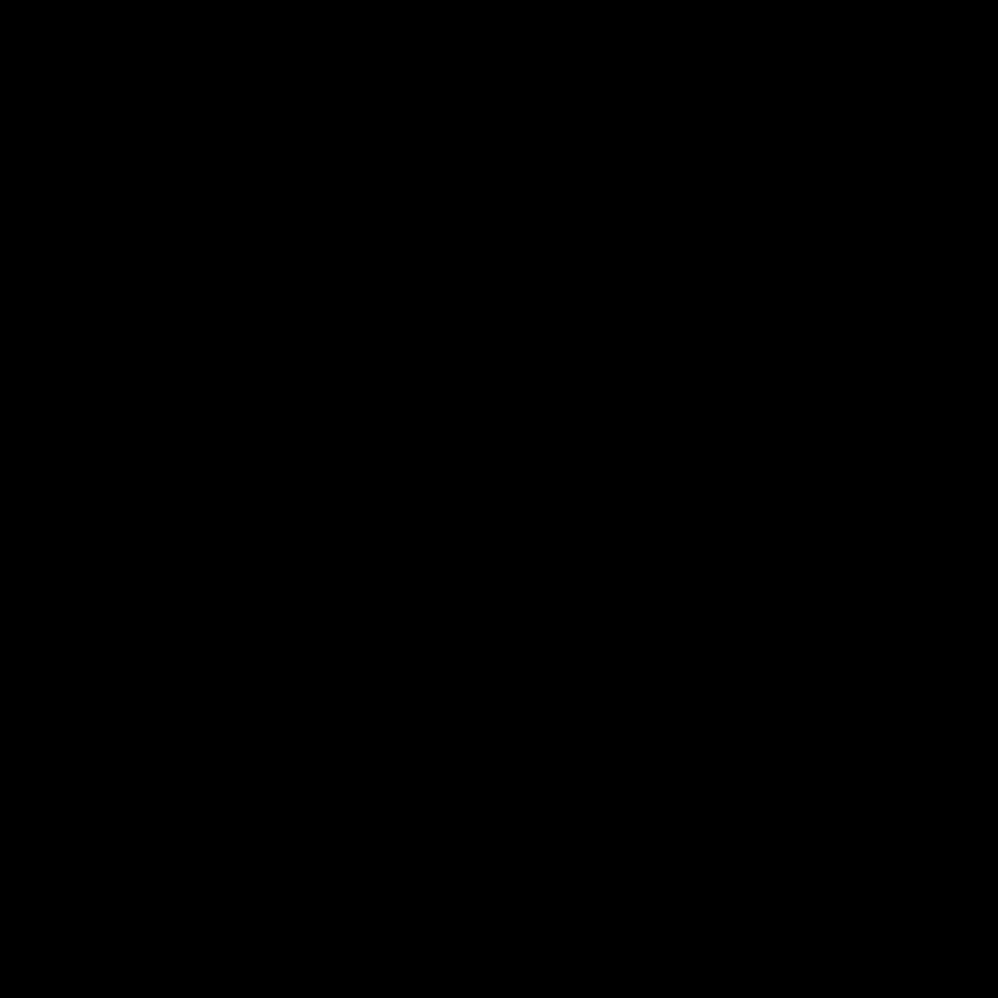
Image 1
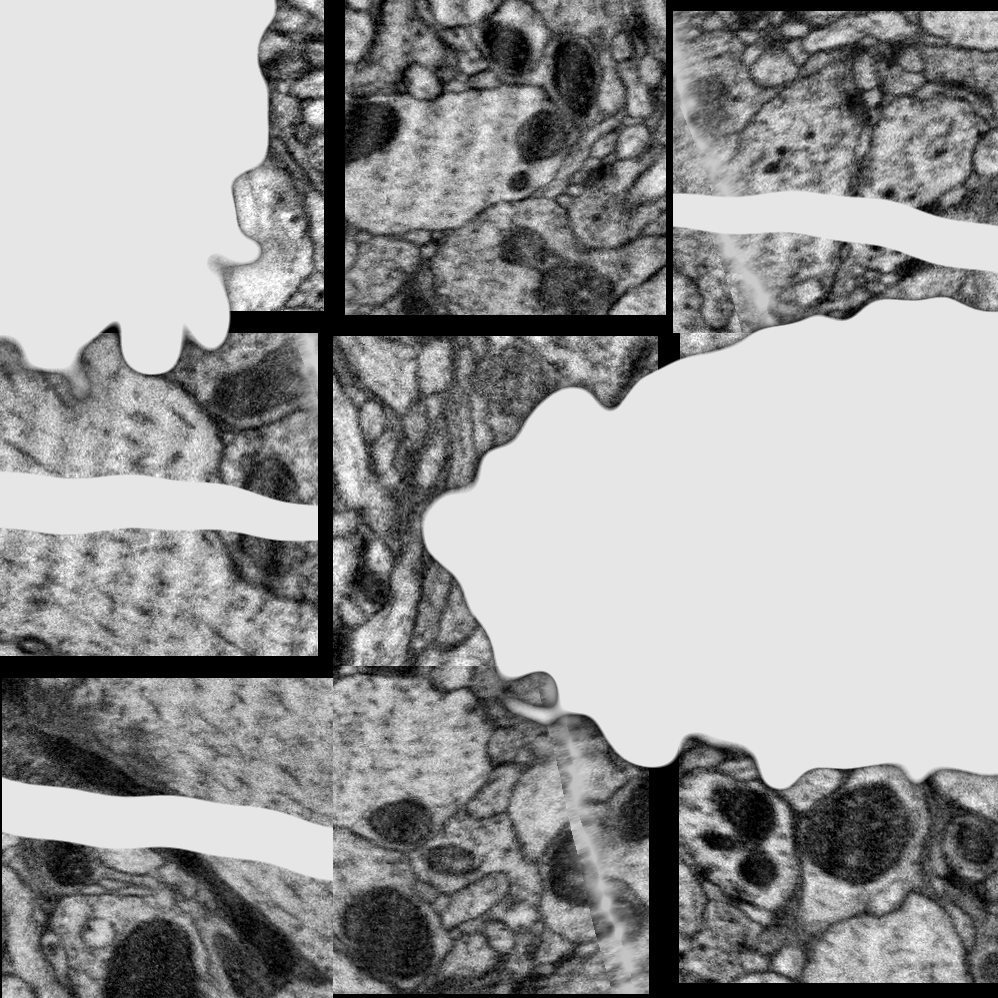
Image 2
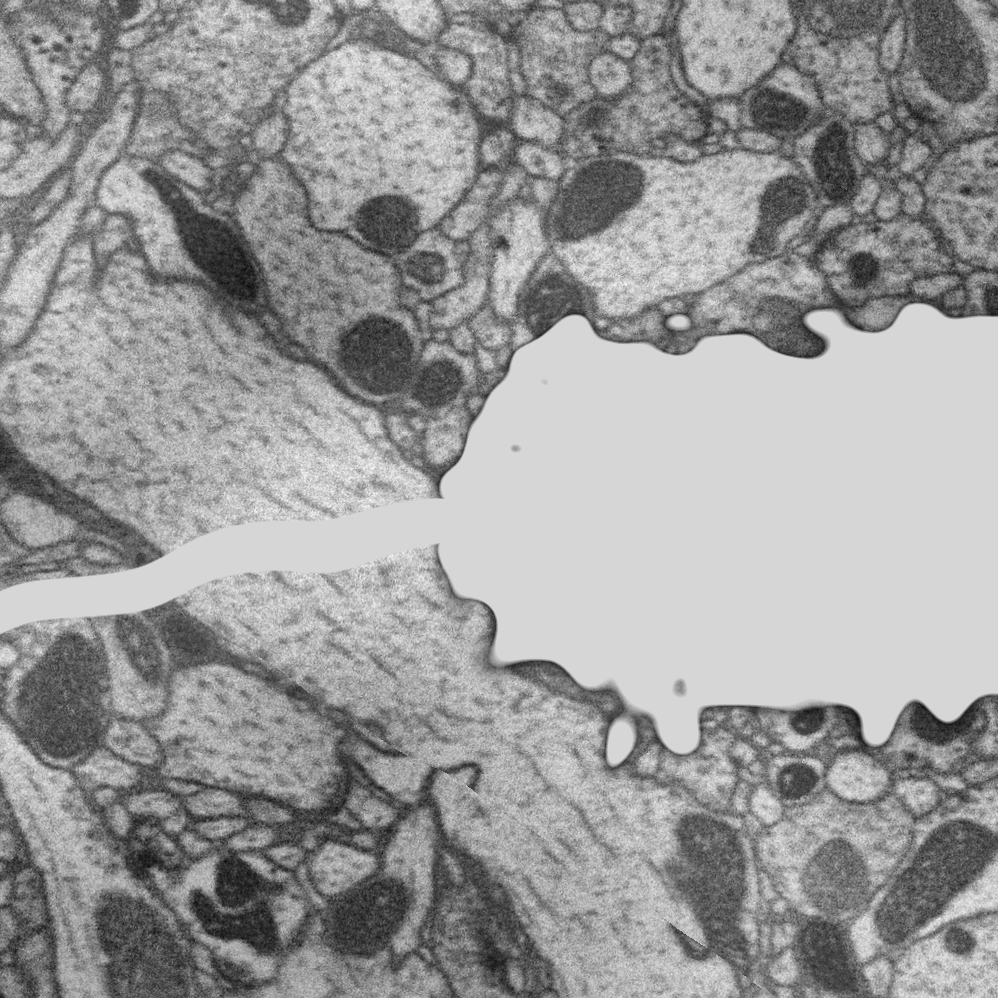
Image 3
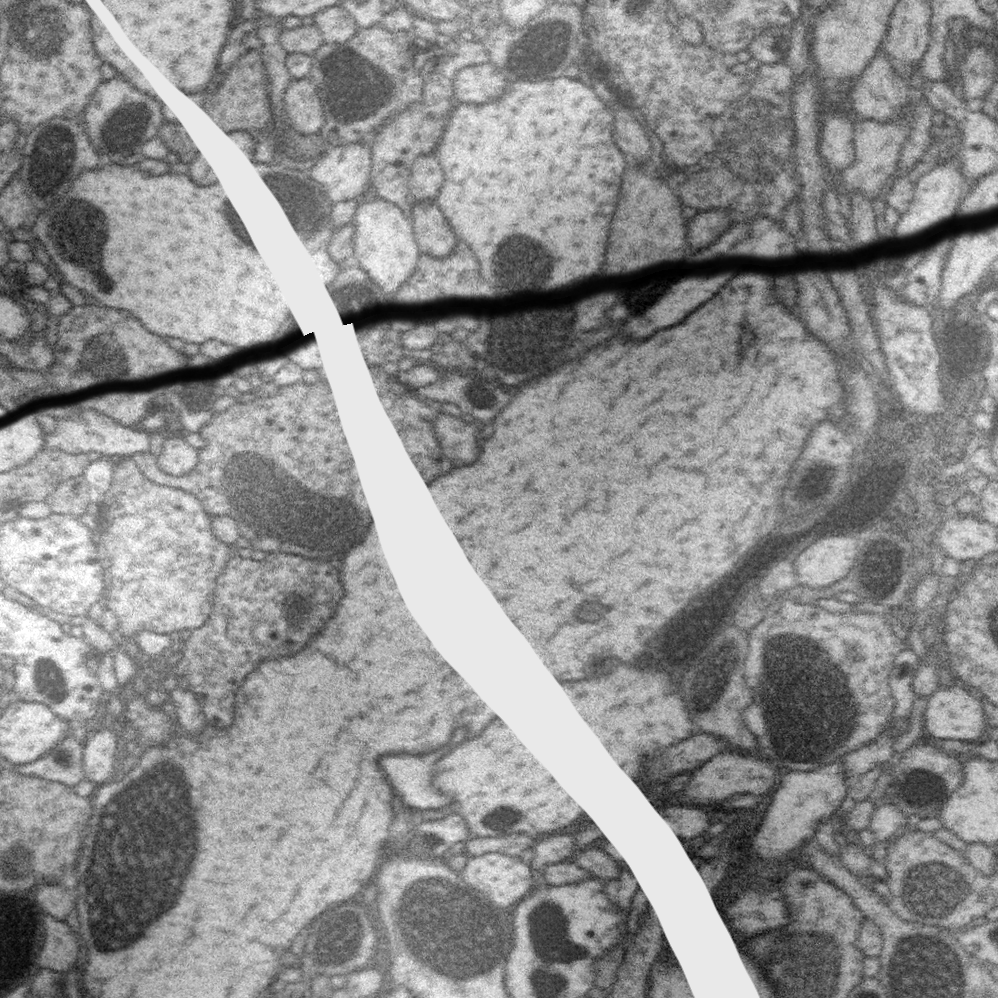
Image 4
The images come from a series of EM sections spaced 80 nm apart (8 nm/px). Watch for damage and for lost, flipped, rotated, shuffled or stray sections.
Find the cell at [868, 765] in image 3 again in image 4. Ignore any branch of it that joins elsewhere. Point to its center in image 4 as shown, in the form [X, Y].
[26, 730]

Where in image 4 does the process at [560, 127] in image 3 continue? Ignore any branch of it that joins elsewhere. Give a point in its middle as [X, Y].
[344, 171]

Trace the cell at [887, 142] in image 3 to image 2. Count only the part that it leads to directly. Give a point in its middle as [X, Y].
[611, 97]

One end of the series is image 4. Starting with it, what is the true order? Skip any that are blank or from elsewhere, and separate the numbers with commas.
4, 2, 3

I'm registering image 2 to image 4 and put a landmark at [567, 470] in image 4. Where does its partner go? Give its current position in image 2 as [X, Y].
[49, 388]

